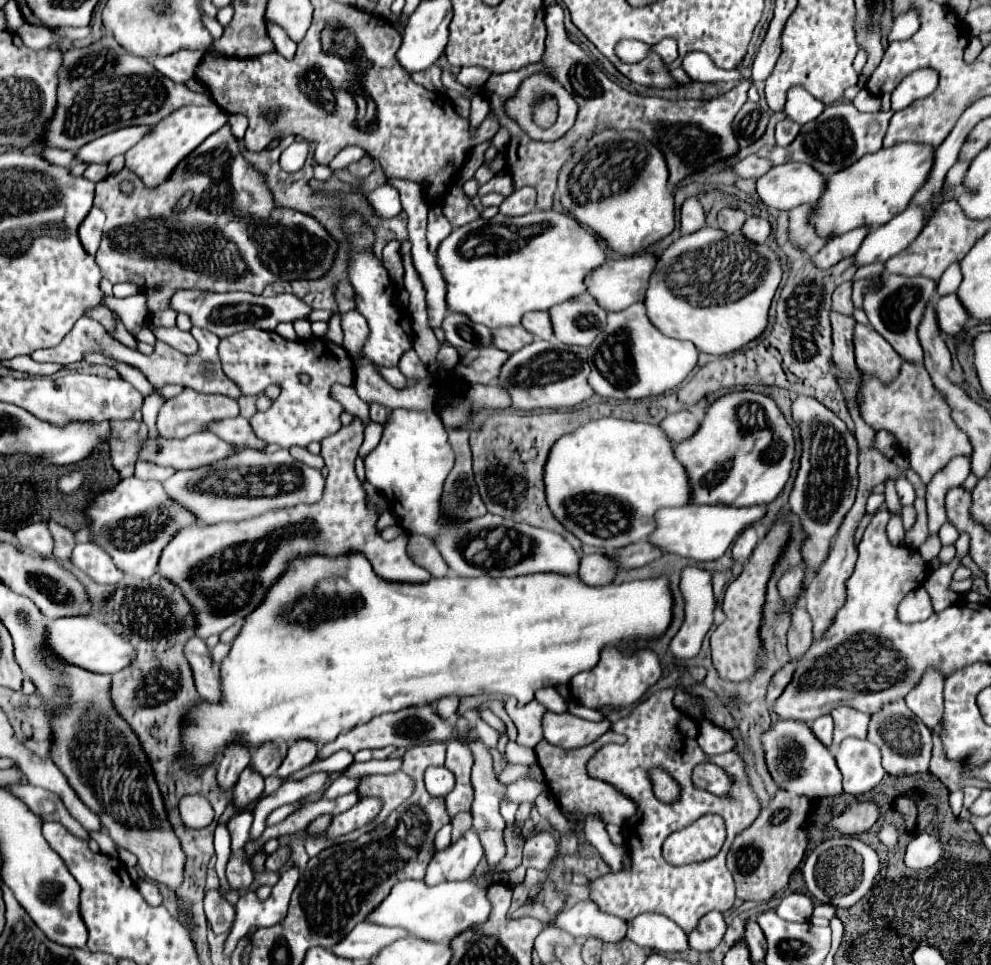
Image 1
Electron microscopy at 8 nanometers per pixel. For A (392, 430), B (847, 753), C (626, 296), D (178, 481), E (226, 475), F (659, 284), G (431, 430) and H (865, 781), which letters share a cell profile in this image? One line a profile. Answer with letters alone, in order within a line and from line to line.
A G
B H
C
D E
F

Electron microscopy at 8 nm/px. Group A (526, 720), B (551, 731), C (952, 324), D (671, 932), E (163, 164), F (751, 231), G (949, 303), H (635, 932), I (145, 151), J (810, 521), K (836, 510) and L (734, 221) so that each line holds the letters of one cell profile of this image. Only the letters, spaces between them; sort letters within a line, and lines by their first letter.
A
B
C G
D H
E I
F
J K
L

